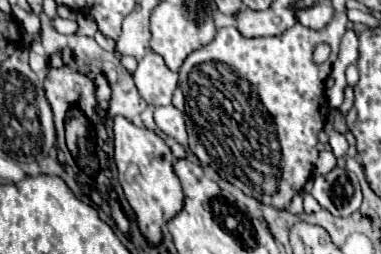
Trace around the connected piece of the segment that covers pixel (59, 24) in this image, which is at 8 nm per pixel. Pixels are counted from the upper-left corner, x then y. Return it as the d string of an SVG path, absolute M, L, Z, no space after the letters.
M55 17L52 20L52 25L59 33L66 35L74 34L79 27L76 21L62 19L60 17Z

